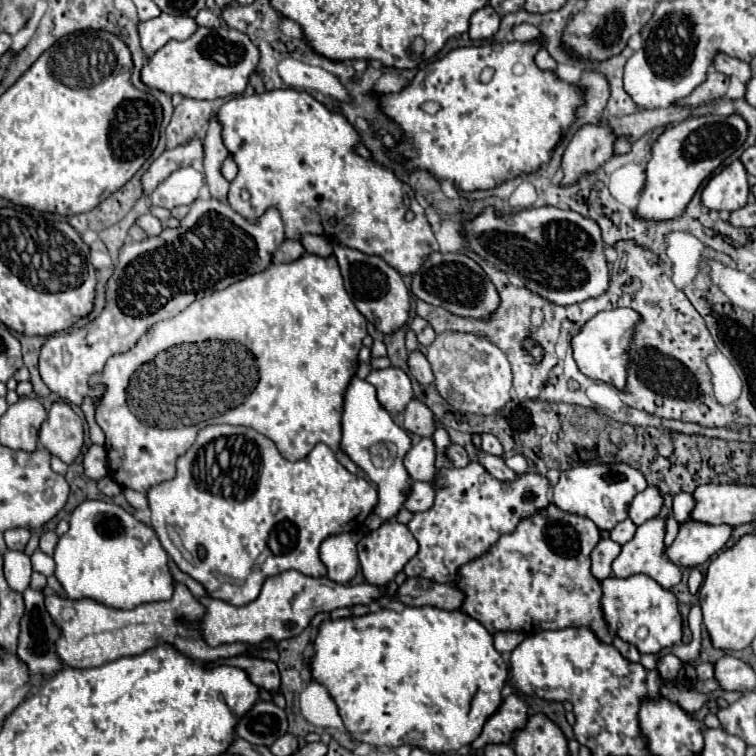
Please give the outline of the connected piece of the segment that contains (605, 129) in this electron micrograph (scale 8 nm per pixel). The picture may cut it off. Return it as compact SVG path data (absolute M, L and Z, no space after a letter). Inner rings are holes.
M583 124L563 154L563 184L577 182L579 176L601 168L609 158L613 158L615 140L617 136L613 136L609 124Z

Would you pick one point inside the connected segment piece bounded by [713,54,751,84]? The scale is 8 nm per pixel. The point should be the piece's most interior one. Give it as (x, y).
(731, 66)

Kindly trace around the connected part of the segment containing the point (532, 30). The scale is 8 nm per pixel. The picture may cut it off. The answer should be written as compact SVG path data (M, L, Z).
M519 24L519 26L513 28L513 38L517 42L539 42L541 32L531 24Z

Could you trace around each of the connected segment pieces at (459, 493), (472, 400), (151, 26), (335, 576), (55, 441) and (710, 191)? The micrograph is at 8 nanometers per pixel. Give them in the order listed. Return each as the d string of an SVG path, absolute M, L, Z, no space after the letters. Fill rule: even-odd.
M471 462L465 468L445 468L435 480L433 480L433 488L435 488L435 504L433 508L429 508L427 512L417 512L413 514L413 520L407 524L407 528L411 530L411 534L415 536L417 544L419 544L419 552L415 558L411 558L405 566L405 574L409 578L427 578L439 584L447 584L459 582L459 568L469 564L475 558L481 558L485 552L489 552L489 548L503 536L509 534L517 528L517 524L541 510L545 510L551 500L549 500L549 490L553 488L551 482L541 476L541 474L517 474L515 480L497 480L493 478L479 462Z
M443 332L427 346L427 360L435 374L439 394L457 410L481 416L495 414L511 400L513 374L507 356L485 336L471 332Z
M161 14L159 18L139 24L141 46L145 54L153 54L163 48L169 40L185 40L197 30L197 22L191 16L169 16Z
M353 534L329 536L319 548L321 560L327 566L327 578L339 584L349 582L357 574L357 538Z
M55 402L49 410L49 418L43 422L39 442L65 464L81 454L83 448L83 422L65 402Z
M733 160L729 166L725 166L719 174L715 174L707 182L701 194L701 202L709 210L733 212L747 204L749 194L751 194L751 186L745 166L739 160Z

